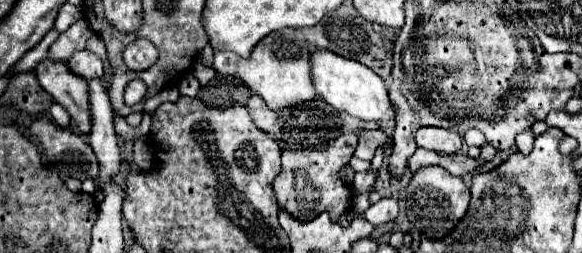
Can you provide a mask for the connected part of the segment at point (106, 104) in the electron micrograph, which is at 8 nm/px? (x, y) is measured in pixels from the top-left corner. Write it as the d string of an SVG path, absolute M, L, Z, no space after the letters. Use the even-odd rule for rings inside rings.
M100 79L88 81L88 85L90 85L90 105L92 105L92 131L88 135L88 143L92 145L100 161L98 185L108 185L108 181L112 181L112 177L120 171L122 163L112 123L112 105Z

